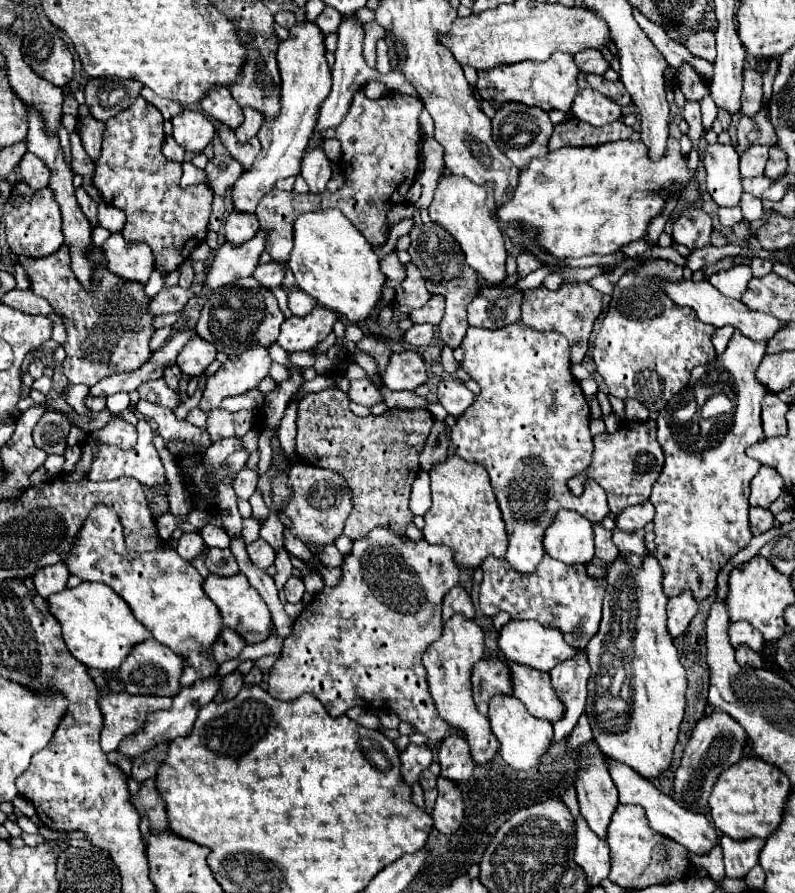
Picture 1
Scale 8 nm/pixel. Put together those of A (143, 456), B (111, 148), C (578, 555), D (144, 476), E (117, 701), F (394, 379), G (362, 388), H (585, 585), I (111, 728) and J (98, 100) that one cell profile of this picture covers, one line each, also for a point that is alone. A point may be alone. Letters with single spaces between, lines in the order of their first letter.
A D
B
C
E I
F
G
H
J

